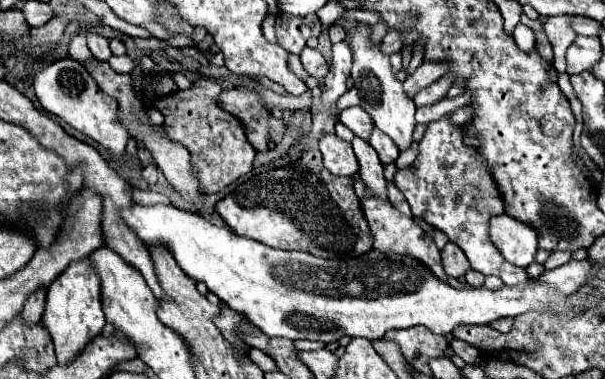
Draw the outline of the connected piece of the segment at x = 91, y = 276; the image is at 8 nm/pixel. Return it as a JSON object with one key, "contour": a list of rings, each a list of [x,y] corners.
{"contour":[[[88,259],[72,261],[64,273],[60,273],[48,287],[46,309],[42,315],[42,325],[50,331],[58,363],[70,363],[80,349],[86,347],[96,335],[102,333],[106,319],[100,303],[100,275]]]}

